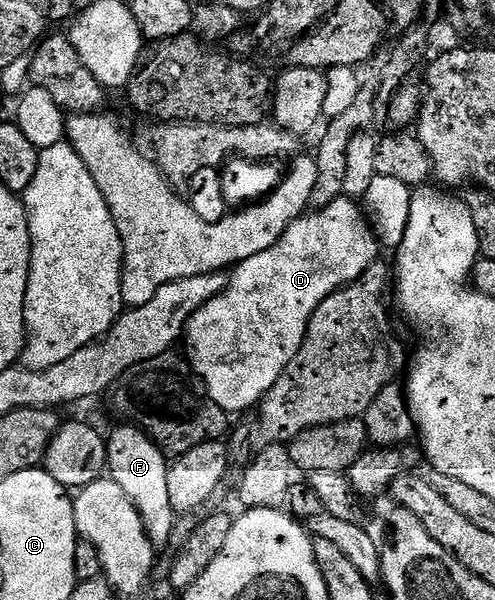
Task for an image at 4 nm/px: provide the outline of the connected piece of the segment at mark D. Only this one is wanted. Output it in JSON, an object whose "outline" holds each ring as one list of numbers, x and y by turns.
{"outline":[[341,196,330,204,313,209,311,212,305,212,299,218,295,218,290,224,290,228,286,228,286,232,282,232,279,240,270,248,266,248,266,252,258,252,258,256,250,256,250,260,237,262,234,269,228,274,227,288,218,296,214,296,214,300,202,304,202,308,198,308,198,312,194,312,194,316,188,322,186,357,192,363,192,370,196,373,196,377,206,388,210,400,214,400,214,404,218,404,218,408,227,410,229,415,236,416,243,410,250,409,252,405,253,409,263,399,264,394,270,392,270,388,274,388,274,384,278,380,278,376,282,376,286,364,290,364,290,360,294,360,294,356,298,356,298,348,302,348,302,344,307,339,308,325,318,304,322,304,322,300,326,300,335,290,341,290,351,282,357,282,362,276,362,272,366,272,366,268,370,268,373,262,381,257,382,247,377,242,376,234,372,231,372,226,368,223,363,209,357,203,355,206,351,201,356,203,351,197]]}

